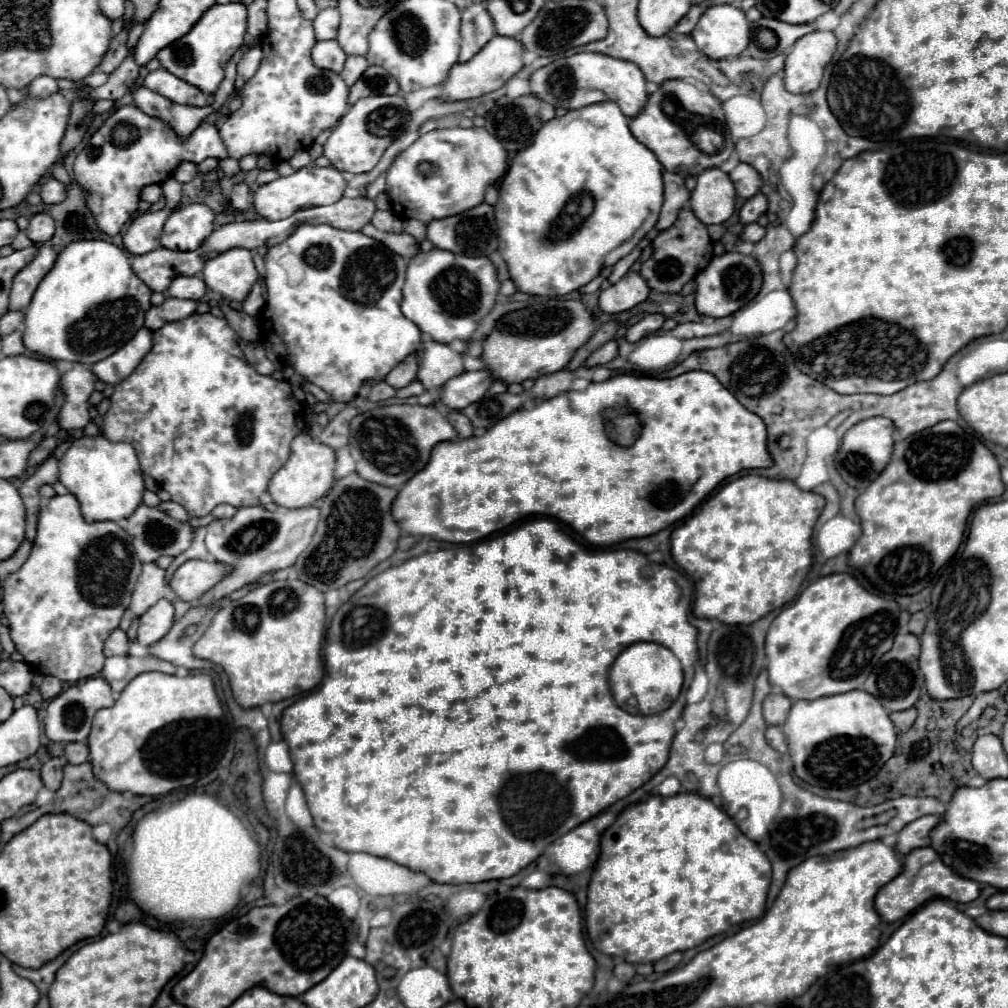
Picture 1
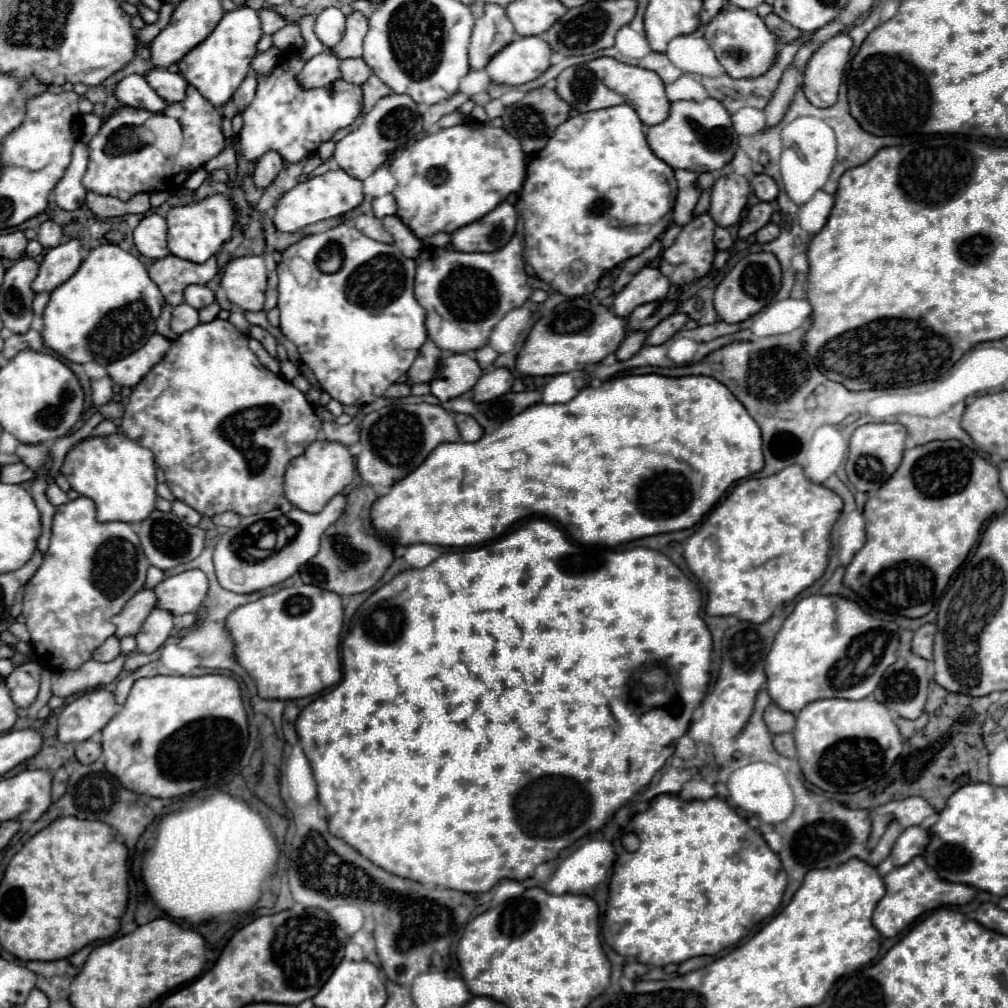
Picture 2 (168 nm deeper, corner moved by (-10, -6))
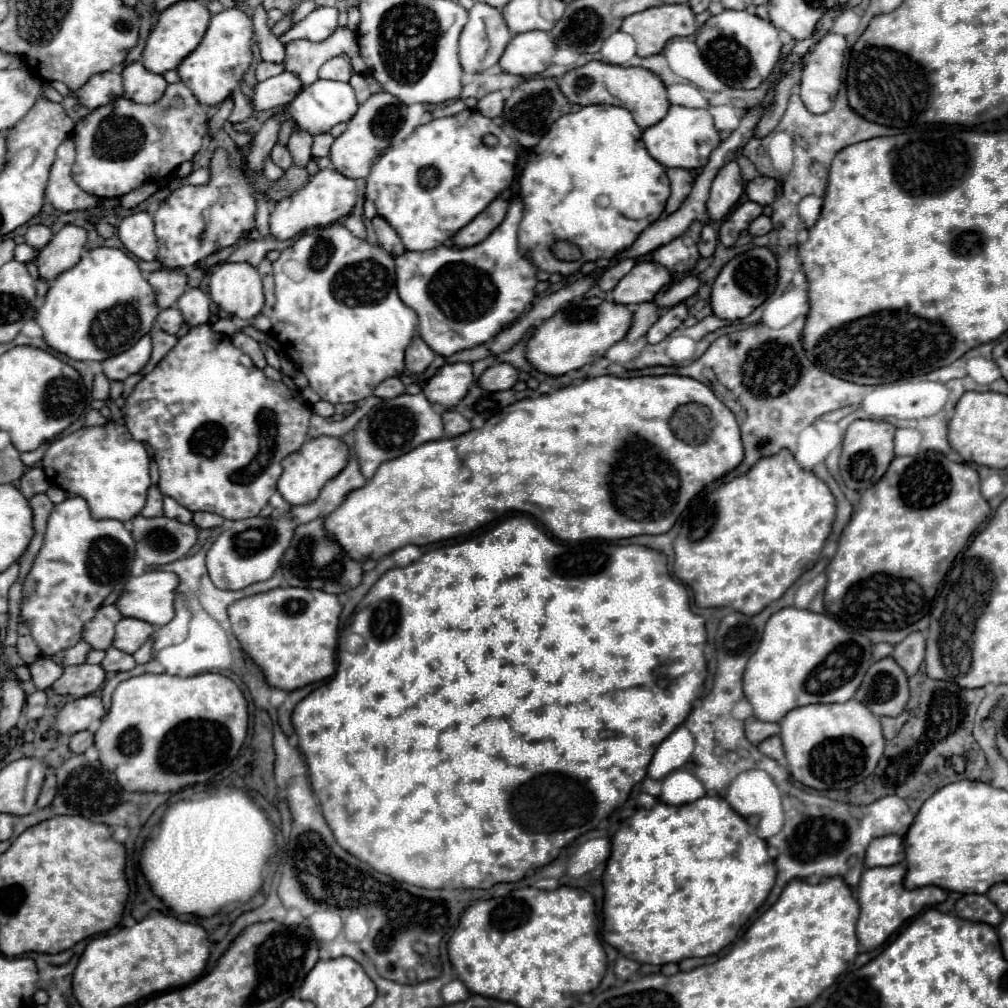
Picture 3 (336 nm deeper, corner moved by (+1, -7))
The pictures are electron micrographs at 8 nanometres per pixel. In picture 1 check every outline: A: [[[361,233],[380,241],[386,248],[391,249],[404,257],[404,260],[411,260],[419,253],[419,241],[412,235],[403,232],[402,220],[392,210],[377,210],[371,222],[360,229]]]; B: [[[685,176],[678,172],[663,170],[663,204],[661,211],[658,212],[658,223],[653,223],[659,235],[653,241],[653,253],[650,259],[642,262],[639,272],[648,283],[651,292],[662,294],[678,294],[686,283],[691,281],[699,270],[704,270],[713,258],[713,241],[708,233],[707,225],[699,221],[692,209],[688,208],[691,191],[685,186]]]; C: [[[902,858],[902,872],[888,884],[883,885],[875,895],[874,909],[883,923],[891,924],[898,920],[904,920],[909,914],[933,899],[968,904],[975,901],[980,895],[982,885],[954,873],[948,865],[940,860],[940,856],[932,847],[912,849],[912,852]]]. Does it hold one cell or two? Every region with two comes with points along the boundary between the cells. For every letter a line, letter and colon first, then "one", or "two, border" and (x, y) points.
A: two, border (371, 221), (377, 228), (382, 230), (402, 232)
B: two, border (687, 207), (683, 207), (673, 222), (659, 232)
C: one

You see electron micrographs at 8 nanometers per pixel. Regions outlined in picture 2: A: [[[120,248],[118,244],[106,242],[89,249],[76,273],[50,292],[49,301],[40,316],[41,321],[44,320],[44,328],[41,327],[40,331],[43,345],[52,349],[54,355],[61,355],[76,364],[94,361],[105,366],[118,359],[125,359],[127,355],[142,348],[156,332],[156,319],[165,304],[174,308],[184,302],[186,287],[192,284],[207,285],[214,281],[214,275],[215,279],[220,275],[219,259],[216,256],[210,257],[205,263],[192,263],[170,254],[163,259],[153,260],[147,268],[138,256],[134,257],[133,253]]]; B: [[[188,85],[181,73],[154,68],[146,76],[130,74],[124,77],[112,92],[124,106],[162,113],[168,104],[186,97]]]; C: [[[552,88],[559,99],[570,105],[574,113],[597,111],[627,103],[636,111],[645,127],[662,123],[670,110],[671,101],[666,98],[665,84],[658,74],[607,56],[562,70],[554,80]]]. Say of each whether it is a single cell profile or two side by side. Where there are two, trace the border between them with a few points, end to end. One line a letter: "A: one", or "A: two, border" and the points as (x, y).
A: two, border (147, 268), (147, 275), (161, 292), (165, 303)
B: two, border (145, 76), (145, 80), (169, 103)
C: one

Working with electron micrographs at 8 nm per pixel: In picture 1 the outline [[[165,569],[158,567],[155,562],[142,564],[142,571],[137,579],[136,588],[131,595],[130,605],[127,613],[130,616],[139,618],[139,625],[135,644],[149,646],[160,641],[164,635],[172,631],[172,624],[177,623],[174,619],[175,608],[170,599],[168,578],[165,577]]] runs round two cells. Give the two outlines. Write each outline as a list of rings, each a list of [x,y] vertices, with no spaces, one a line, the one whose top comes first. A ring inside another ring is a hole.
[[[155,562],[142,564],[142,571],[128,605],[128,615],[139,618],[159,599],[169,597],[168,578],[165,575],[165,569],[158,567]]]
[[[170,597],[159,599],[156,604],[139,617],[135,644],[140,646],[152,645],[174,629],[172,624],[176,625],[177,621],[174,619],[175,608],[171,601]]]

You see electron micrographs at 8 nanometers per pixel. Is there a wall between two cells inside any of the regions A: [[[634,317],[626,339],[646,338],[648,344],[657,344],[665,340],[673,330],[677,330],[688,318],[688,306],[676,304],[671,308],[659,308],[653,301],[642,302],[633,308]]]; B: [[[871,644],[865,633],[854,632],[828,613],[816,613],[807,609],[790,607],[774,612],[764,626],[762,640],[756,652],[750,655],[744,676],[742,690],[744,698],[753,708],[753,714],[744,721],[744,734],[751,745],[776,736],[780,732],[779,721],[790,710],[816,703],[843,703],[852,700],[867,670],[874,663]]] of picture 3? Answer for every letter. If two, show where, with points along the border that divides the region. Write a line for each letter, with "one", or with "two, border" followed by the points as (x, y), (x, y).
A: two, border (665, 309), (648, 328), (644, 337)
B: two, border (752, 716), (763, 721), (777, 723)

